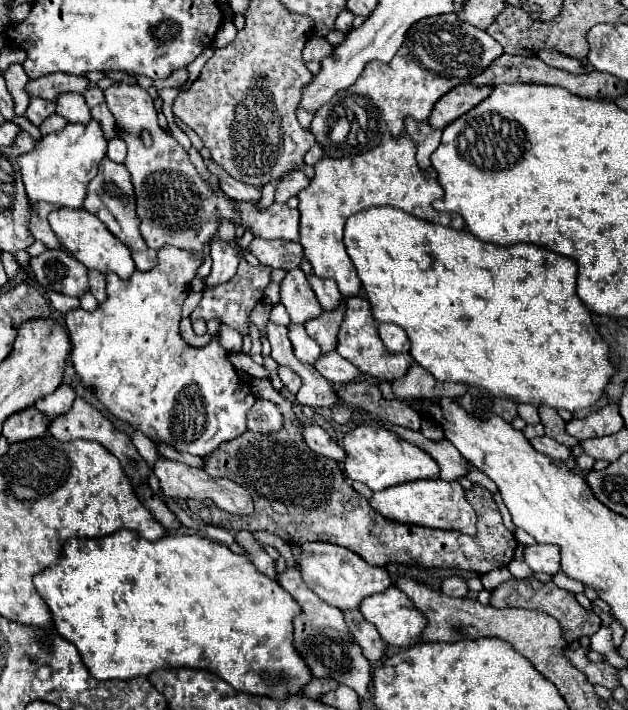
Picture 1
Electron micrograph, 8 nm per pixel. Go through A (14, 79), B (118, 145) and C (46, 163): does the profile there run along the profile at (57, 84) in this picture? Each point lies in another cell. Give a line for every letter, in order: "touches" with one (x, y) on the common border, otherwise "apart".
A: touches (25, 89)
B: apart
C: apart

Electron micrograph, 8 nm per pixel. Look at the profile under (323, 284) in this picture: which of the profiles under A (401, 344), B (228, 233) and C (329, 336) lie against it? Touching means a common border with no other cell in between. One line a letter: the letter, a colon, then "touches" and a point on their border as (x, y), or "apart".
A: apart
B: apart
C: touches (335, 308)

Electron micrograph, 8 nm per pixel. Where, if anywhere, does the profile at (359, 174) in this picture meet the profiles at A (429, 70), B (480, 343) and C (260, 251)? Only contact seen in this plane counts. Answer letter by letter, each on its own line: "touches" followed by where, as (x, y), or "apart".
A: touches (367, 150)
B: touches (393, 207)
C: touches (302, 248)

